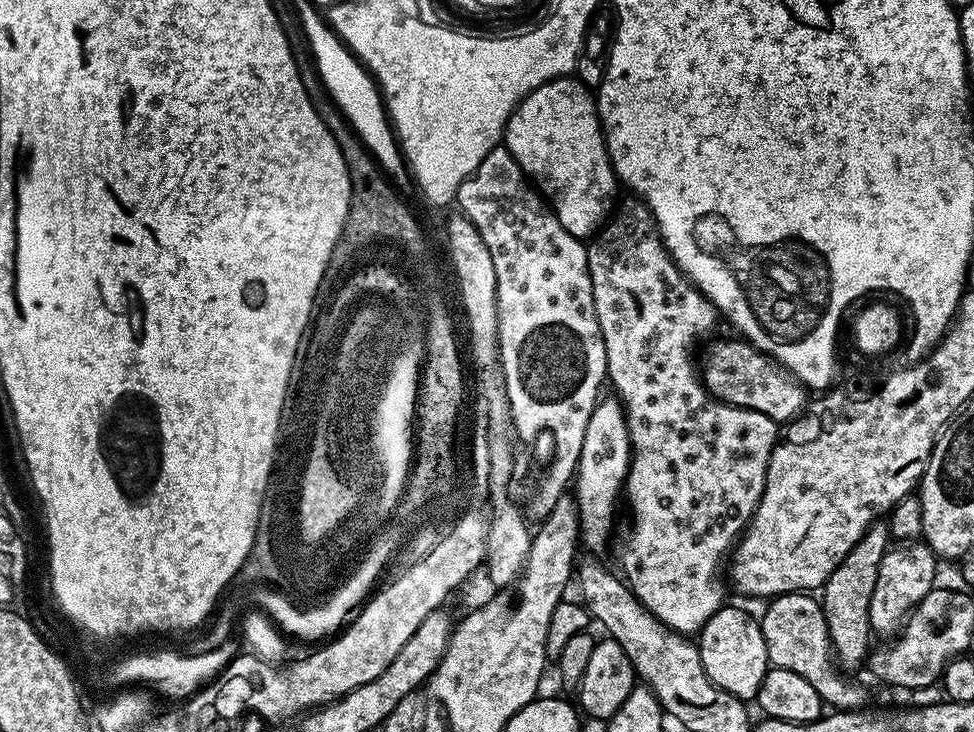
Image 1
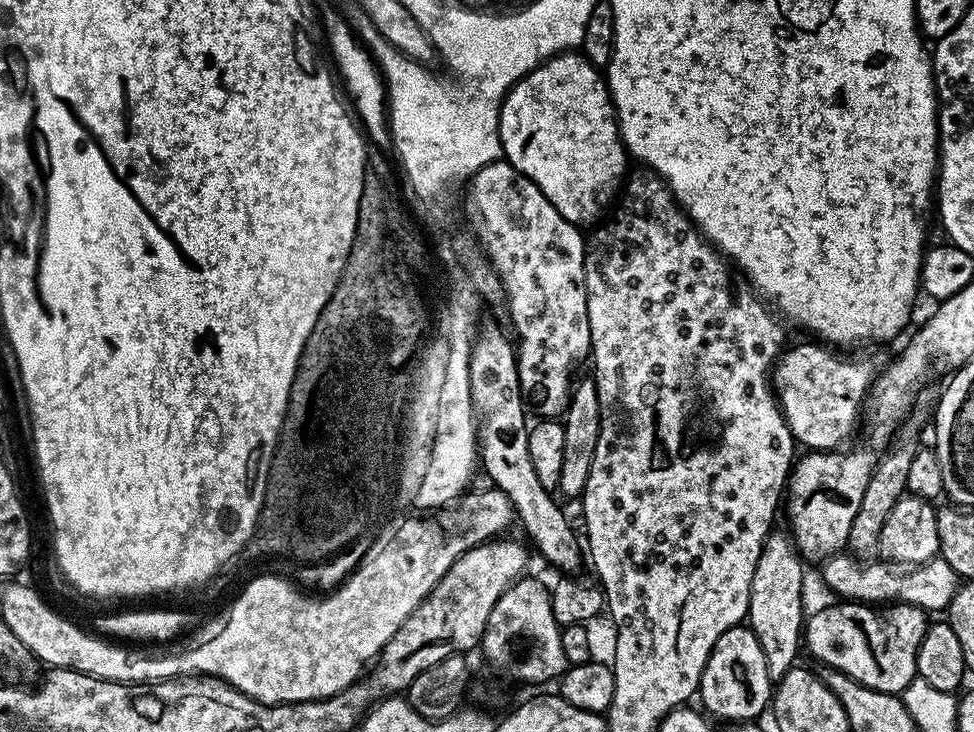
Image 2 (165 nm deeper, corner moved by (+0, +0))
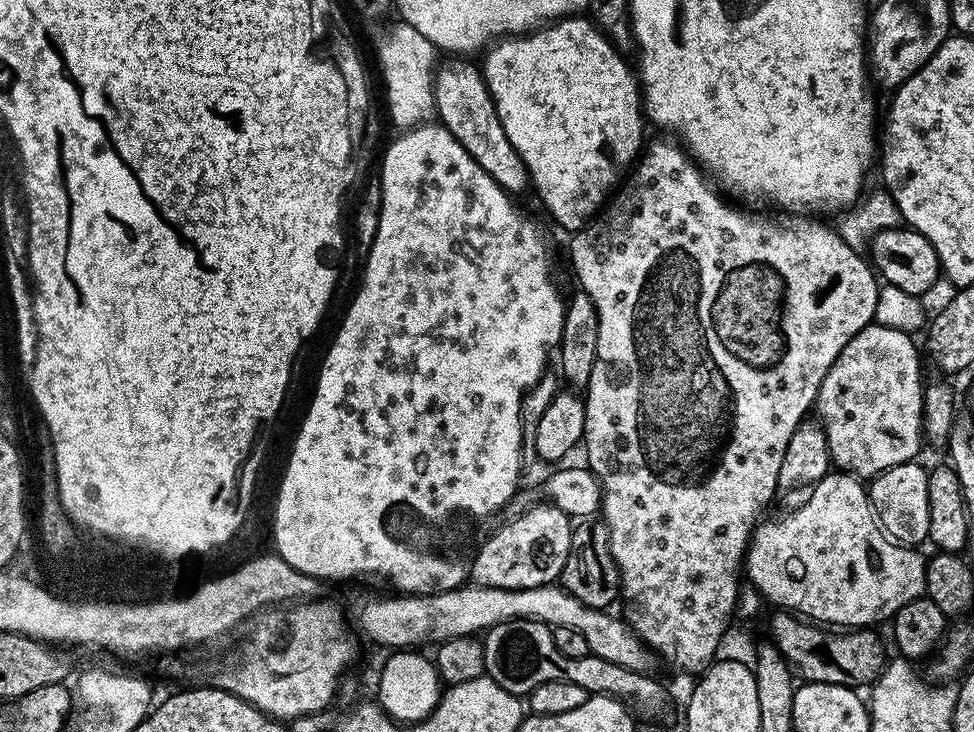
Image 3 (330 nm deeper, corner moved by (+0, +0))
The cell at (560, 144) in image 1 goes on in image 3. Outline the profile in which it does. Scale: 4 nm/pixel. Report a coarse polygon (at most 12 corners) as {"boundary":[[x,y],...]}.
{"boundary":[[569,14],[483,53],[502,130],[579,232],[646,129],[633,65]]}

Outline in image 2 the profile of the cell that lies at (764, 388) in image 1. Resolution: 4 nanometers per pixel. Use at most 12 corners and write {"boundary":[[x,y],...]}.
{"boundary":[[791,345],[770,383],[793,441],[851,438],[878,367]]}

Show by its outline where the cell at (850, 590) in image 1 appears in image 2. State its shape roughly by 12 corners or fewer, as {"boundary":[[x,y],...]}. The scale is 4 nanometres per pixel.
{"boundary":[[917,403],[877,459],[847,551],[880,555],[882,526],[909,491],[929,405]]}

